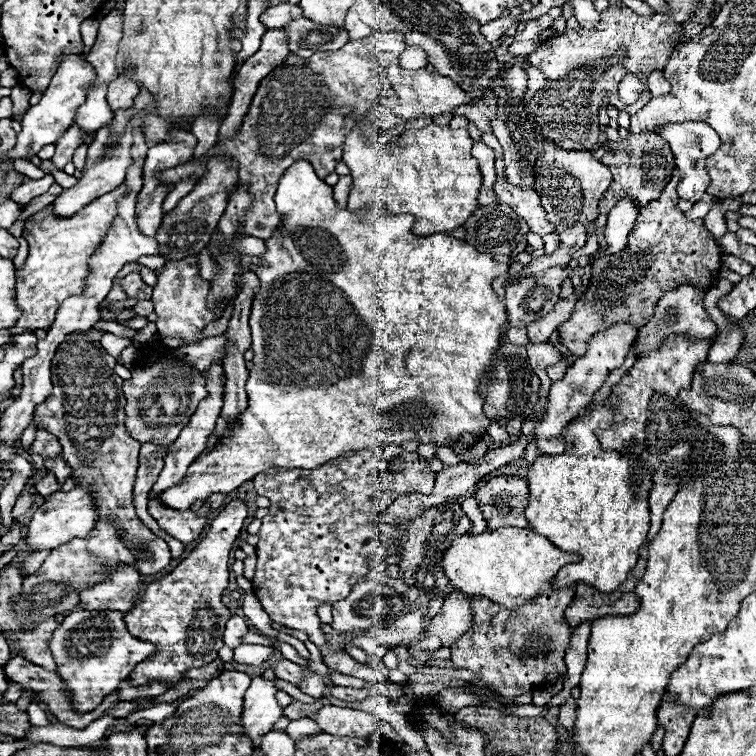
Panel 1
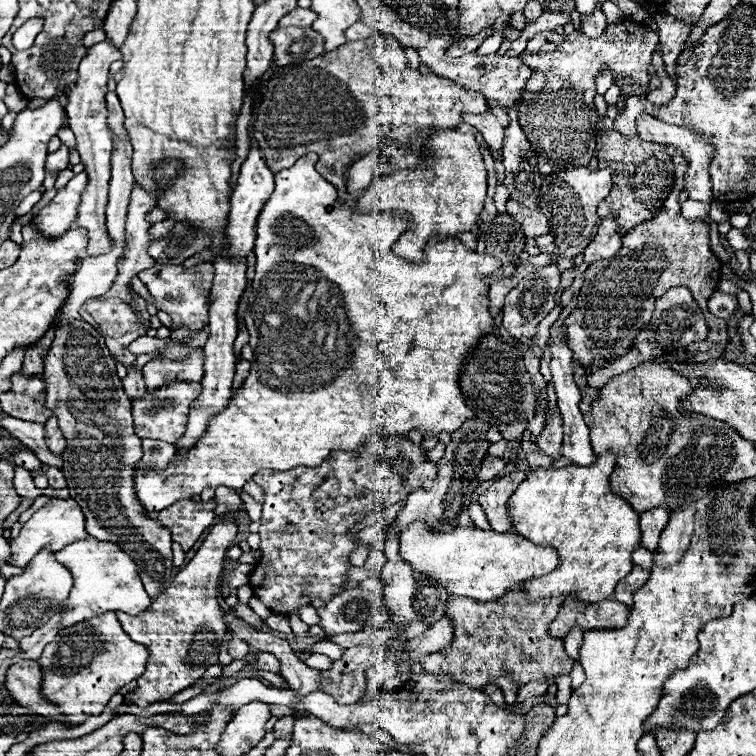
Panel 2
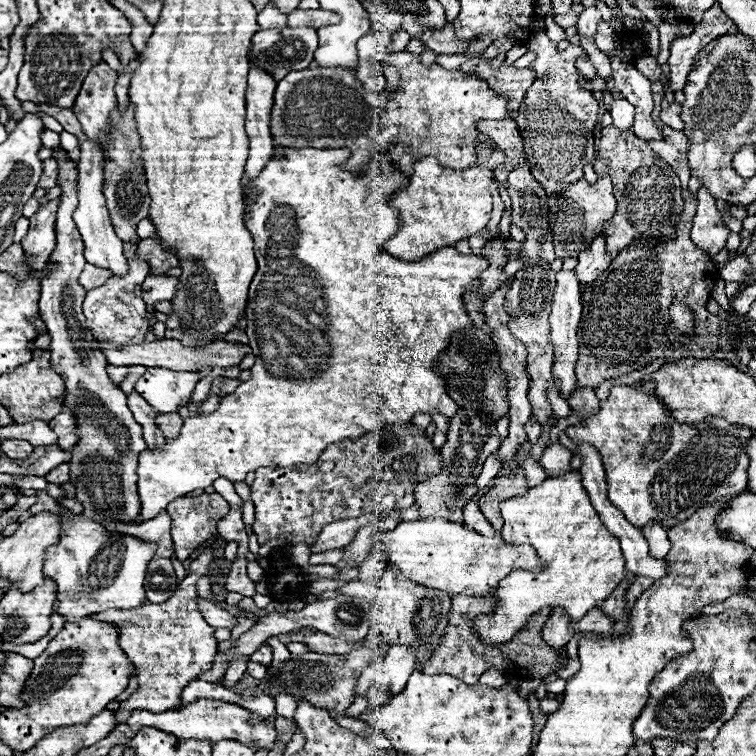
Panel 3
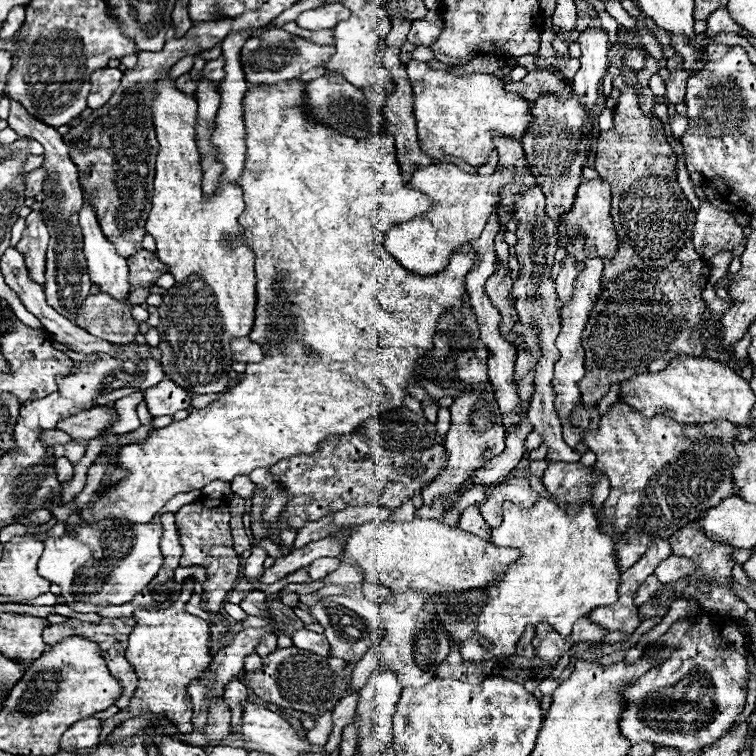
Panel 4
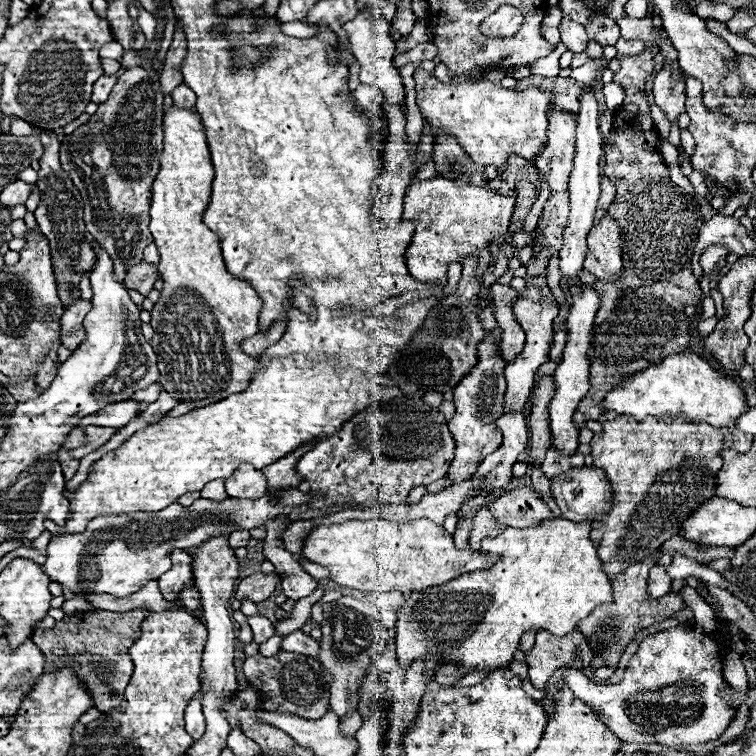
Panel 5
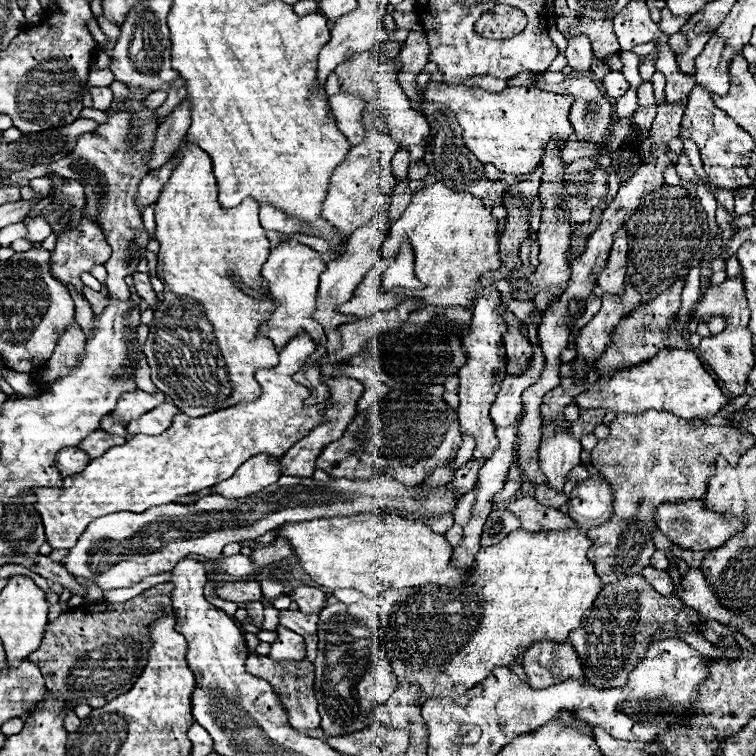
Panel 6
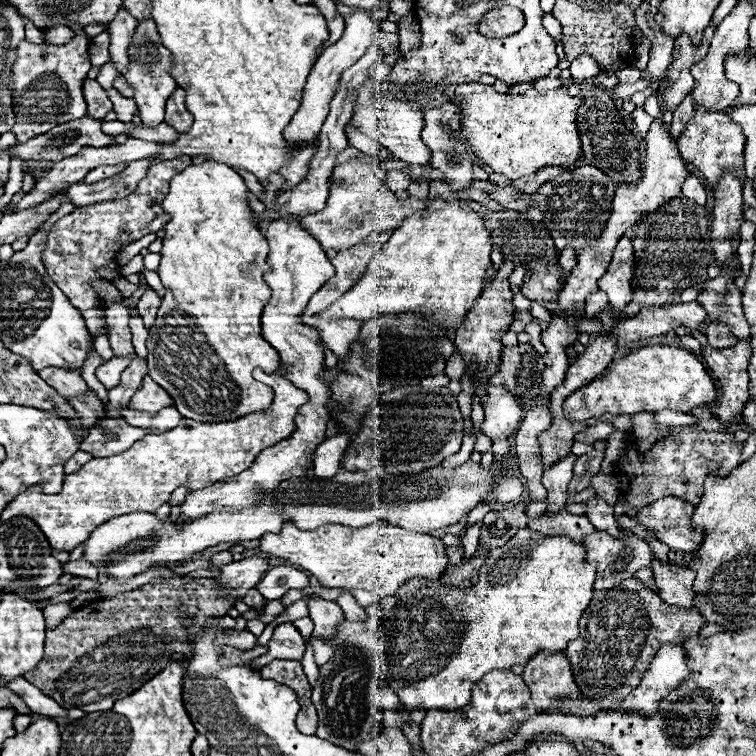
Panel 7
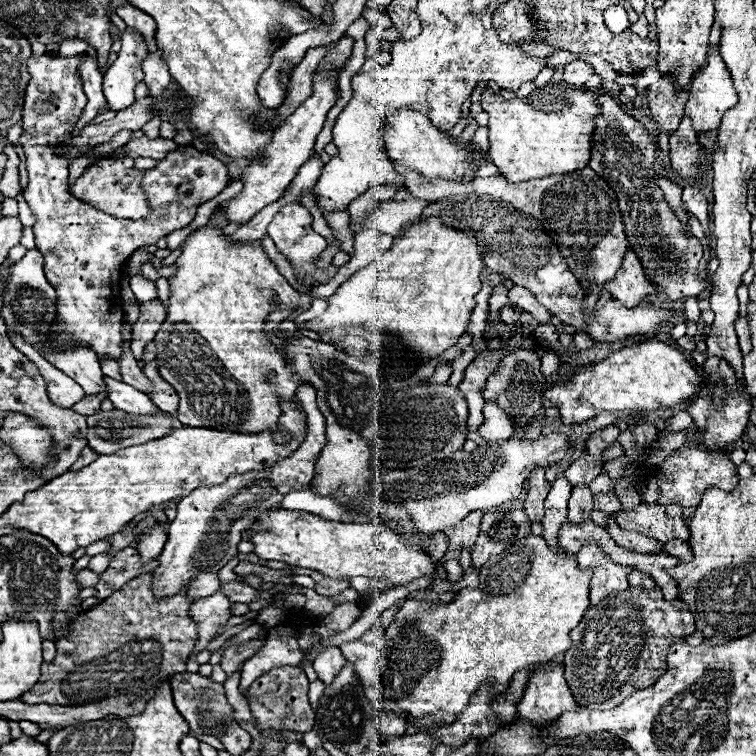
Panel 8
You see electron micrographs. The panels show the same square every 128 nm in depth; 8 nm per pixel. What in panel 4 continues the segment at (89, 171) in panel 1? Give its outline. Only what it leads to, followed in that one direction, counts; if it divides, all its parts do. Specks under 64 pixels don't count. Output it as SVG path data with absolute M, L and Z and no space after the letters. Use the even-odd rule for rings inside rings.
M30 212L26 218L26 230L22 234L22 240L18 242L18 250L24 254L28 276L40 286L44 286L48 238L50 236L40 212Z

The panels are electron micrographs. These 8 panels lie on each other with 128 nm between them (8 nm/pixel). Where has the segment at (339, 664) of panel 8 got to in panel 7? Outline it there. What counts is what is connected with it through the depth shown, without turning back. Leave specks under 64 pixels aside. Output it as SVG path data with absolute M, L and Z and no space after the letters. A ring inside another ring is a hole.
M306 596L310 618L314 622L314 636L318 640L328 640L338 632L338 624L344 620L340 606L334 602L322 600L318 596Z

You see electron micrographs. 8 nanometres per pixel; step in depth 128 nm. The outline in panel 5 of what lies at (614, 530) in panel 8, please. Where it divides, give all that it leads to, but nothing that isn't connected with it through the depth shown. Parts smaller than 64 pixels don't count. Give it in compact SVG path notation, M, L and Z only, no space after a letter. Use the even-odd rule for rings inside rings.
M584 466L584 468L574 468L560 478L552 480L552 494L556 504L562 510L562 516L572 520L572 522L594 522L600 520L600 514L610 512L612 506L612 490L610 490L610 482L606 478L606 474L600 468L592 468L592 466Z

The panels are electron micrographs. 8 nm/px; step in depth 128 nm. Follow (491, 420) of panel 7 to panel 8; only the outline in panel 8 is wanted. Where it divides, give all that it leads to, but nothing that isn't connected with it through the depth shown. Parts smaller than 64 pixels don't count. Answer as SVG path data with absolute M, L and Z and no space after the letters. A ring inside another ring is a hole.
M486 402L484 404L484 422L478 428L478 432L484 440L508 440L514 434L514 426L512 426L508 414L502 412L502 408Z

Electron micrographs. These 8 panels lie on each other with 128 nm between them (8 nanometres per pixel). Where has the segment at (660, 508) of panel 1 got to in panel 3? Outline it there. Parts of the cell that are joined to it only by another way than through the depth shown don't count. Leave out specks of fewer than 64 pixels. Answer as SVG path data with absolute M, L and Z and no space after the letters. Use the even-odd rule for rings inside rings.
M650 524L650 528L642 528L642 534L648 540L650 556L664 558L668 554L670 542L668 542L668 530L666 528L662 528L660 524Z

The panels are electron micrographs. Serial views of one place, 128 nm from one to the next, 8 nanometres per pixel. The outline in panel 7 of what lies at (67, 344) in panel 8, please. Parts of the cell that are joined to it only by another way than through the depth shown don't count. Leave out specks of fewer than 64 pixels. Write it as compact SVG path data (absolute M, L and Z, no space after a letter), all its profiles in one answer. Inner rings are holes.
M86 34L74 36L72 42L64 46L40 44L34 46L30 42L22 42L18 46L18 60L12 68L12 92L14 92L14 112L16 124L12 132L18 142L46 134L50 128L58 124L66 124L70 120L78 120L86 116L86 102L82 98L82 82L90 70L88 58L88 38ZM178 156L176 160L166 160L152 164L146 172L146 176L138 182L136 190L120 200L104 200L98 204L78 206L74 212L66 214L62 220L54 222L54 226L48 230L46 236L46 248L42 252L42 260L46 266L46 272L50 280L68 296L68 300L80 310L84 316L86 328L92 336L108 334L106 324L106 304L92 288L92 282L98 280L98 268L108 266L114 262L116 252L134 242L140 240L146 234L154 234L166 228L170 222L170 216L162 210L162 202L168 194L168 186L172 176L182 172L192 164L190 156Z

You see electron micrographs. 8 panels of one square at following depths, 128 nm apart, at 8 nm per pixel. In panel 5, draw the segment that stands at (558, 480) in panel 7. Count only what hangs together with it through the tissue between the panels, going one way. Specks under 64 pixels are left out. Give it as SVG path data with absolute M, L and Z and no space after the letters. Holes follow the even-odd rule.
M584 286L580 296L572 296L572 308L570 308L570 316L568 316L568 332L570 334L568 334L566 350L564 350L564 356L562 356L562 364L554 372L556 394L548 404L552 448L560 450L562 454L572 454L572 452L578 450L578 432L580 430L574 428L572 414L576 412L576 406L582 400L582 396L586 396L586 392L588 392L588 366L590 366L590 362L586 360L586 352L590 348L592 324L594 324L598 304L600 304L600 300L598 300L598 294L592 286Z

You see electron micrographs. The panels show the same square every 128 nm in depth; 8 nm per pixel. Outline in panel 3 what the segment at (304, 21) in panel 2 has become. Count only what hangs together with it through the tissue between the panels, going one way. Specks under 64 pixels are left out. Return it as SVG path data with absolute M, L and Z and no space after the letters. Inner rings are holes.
M294 10L288 14L288 26L290 28L320 28L338 24L340 16L330 10Z

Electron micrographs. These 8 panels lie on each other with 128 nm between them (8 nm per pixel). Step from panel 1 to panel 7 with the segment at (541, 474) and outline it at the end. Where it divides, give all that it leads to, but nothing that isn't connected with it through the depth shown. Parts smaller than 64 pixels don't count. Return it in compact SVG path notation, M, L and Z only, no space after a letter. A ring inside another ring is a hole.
M520 528L518 534L502 548L494 548L488 552L486 562L480 568L478 578L472 582L470 588L440 588L438 592L432 590L430 586L420 586L414 592L406 592L402 596L392 596L386 598L388 604L378 604L382 608L382 634L388 640L388 648L386 648L386 662L382 666L382 678L388 682L390 688L394 688L394 692L398 694L400 702L408 708L408 710L458 710L462 706L468 704L470 700L470 690L472 684L476 684L486 672L490 670L508 670L514 664L526 664L532 656L536 656L540 650L546 650L550 654L560 652L566 648L566 644L570 640L574 640L578 636L578 622L584 614L584 610L588 608L590 600L592 600L592 586L594 586L594 578L596 578L596 566L594 564L584 564L584 546L582 544L574 544L570 538L558 538L558 536L546 536L538 532L530 530L530 528Z

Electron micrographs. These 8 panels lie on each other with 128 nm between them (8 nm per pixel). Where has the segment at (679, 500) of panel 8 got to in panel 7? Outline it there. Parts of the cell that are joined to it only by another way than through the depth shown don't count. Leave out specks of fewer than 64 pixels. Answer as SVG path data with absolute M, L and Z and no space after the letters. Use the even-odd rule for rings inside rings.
M650 412L632 416L632 438L638 440L636 448L626 450L616 462L616 476L620 480L620 494L614 506L616 516L626 514L626 510L644 508L666 496L676 496L696 506L702 498L702 482L706 476L718 472L724 478L740 464L742 444L736 442L734 434L704 432L688 426L660 428Z

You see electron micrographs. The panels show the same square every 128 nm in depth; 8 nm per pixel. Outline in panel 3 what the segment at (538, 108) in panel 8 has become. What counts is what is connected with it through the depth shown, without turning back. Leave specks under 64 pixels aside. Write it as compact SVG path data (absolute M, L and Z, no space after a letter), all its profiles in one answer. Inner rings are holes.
M408 52L390 54L388 64L394 66L402 82L392 98L382 100L382 96L372 94L362 88L360 80L354 72L342 68L306 68L302 72L290 72L284 80L278 82L274 94L274 110L272 110L272 138L274 148L390 148L392 142L412 142L418 156L434 156L442 166L460 170L468 168L476 162L476 148L480 146L476 122L480 120L508 120L512 118L508 112L508 100L496 94L486 80L478 76L470 76L458 70L446 70L438 64L424 66L420 56L412 56Z

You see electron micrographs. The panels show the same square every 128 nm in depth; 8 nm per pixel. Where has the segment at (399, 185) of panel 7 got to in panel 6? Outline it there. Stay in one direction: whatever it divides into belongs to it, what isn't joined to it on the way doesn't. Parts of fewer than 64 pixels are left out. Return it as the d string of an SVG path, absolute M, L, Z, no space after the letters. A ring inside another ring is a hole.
M398 150L394 160L392 160L392 170L394 170L394 178L398 182L404 182L408 178L408 164L410 164L410 156L406 150Z

